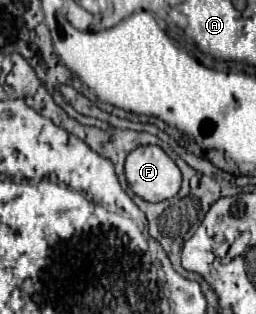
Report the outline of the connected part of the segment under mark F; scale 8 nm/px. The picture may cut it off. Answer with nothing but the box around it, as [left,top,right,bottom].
[124,145,180,203]

